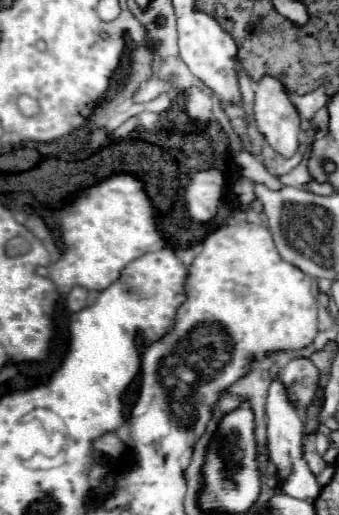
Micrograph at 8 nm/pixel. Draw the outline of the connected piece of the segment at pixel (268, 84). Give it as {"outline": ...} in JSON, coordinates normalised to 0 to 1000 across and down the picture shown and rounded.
{"outline":[[[779,146],[761,161],[755,161],[755,200],[749,200],[749,231],[761,239],[761,250],[785,262],[785,270],[796,274],[796,282],[838,305],[855,305],[873,297],[885,274],[885,219],[873,212],[873,204],[855,192],[855,181],[844,173],[844,165],[802,150],[802,146]]]}

